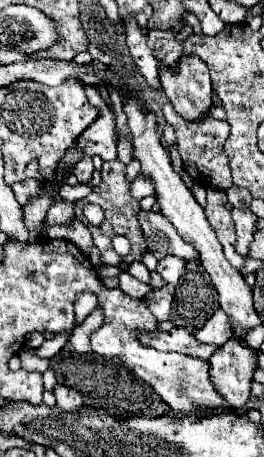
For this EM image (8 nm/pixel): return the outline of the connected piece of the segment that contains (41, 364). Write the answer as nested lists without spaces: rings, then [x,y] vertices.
[[[28,343],[22,347],[22,351],[18,353],[20,359],[22,359],[22,367],[28,369],[28,371],[38,371],[38,373],[44,373],[48,367],[50,367],[50,359],[42,359],[34,353],[34,347],[30,347]]]

